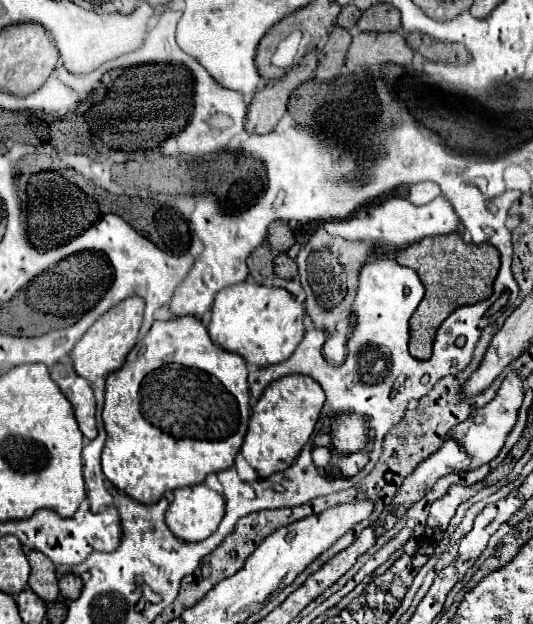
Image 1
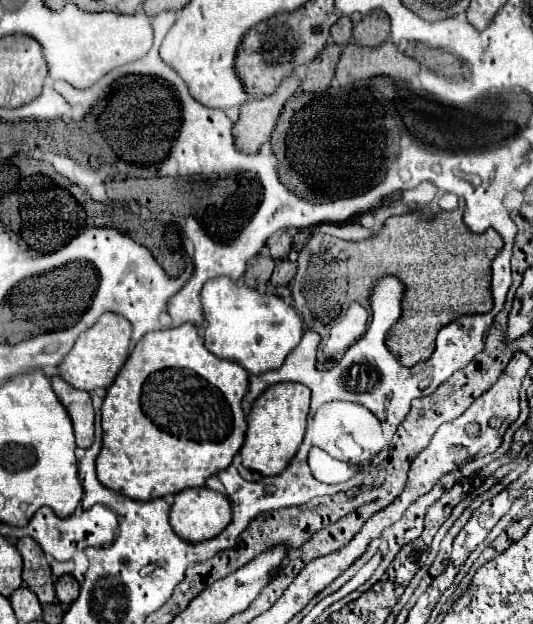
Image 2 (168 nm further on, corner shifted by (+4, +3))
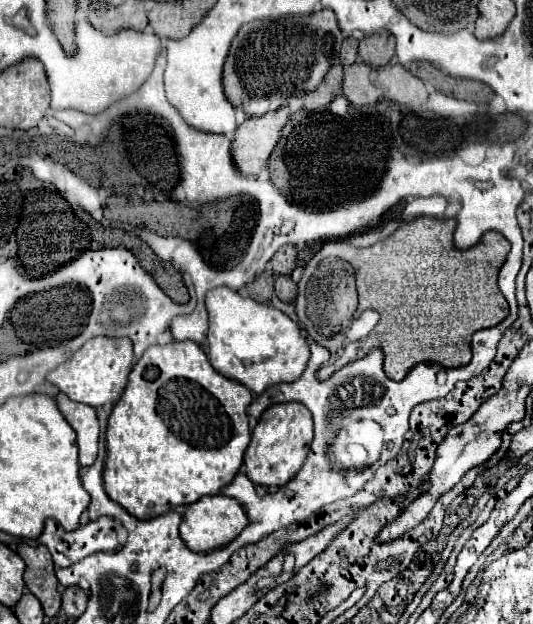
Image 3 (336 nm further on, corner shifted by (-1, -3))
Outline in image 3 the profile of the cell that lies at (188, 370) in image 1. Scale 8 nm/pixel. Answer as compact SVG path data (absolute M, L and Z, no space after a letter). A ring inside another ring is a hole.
M173 341L169 345L155 345L149 347L145 351L145 355L135 363L133 371L129 373L129 383L125 387L123 397L115 403L111 415L109 415L109 427L107 427L107 461L105 461L105 469L103 469L103 487L107 491L107 495L119 503L123 509L129 511L129 515L147 521L147 519L155 519L163 513L167 513L169 509L177 507L177 505L191 505L197 499L201 499L203 495L213 495L219 493L219 489L227 487L231 483L231 479L237 475L239 467L243 465L243 453L251 441L251 431L249 431L249 423L247 423L247 407L251 403L251 391L247 387L241 387L241 383L225 379L223 375L219 375L207 355L203 353L203 349L193 343L193 341Z

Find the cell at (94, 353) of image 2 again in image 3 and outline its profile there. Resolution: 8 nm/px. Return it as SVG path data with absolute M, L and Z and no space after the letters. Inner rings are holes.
M95 337L87 341L79 351L75 351L67 363L53 369L47 375L47 381L59 387L59 391L65 393L71 401L89 407L103 407L107 403L115 405L123 395L131 365L133 365L133 343L129 343L127 337L121 339Z

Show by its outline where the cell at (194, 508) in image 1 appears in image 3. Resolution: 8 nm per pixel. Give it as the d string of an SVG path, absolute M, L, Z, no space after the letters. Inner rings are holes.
M211 495L211 497L201 497L197 503L189 505L183 521L181 521L181 539L185 541L185 545L195 551L195 553L207 553L211 549L219 549L225 547L227 543L231 543L245 527L247 527L249 519L241 507L241 503L237 503L231 497L225 495Z

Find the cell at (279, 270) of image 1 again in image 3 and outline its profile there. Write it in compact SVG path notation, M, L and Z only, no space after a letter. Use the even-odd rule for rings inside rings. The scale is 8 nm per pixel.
M281 275L275 281L275 295L285 301L285 303L293 303L297 297L297 285L291 281L289 275Z

